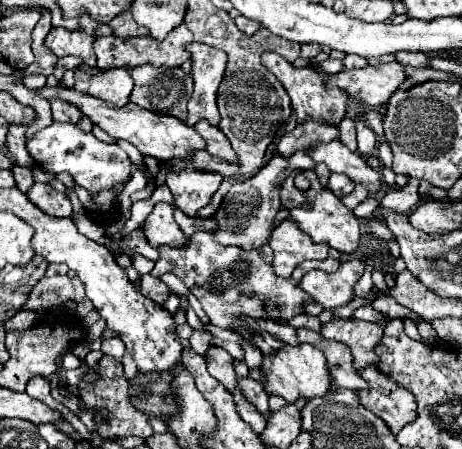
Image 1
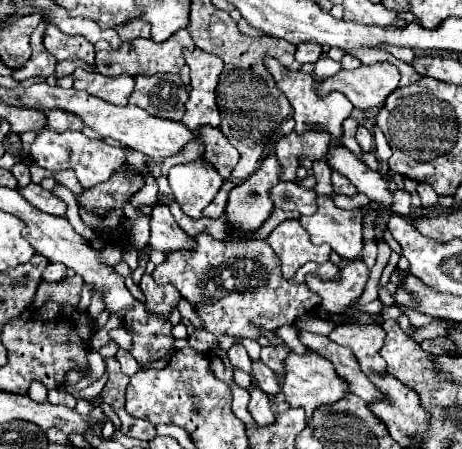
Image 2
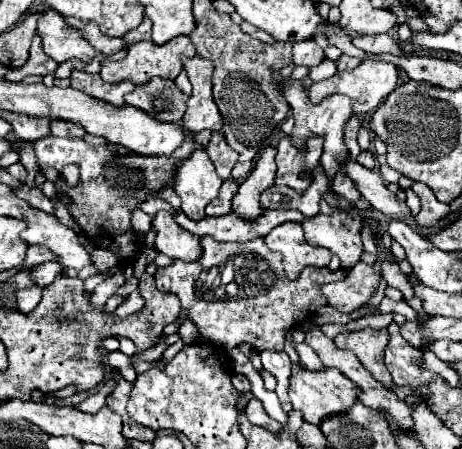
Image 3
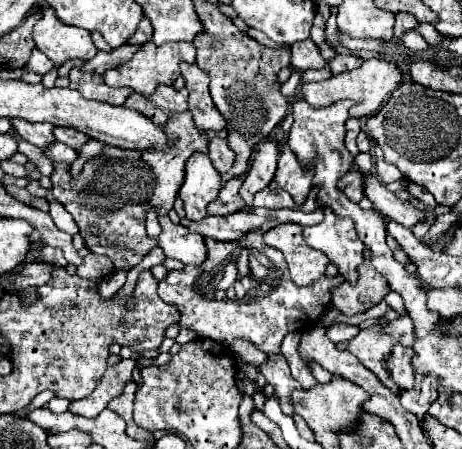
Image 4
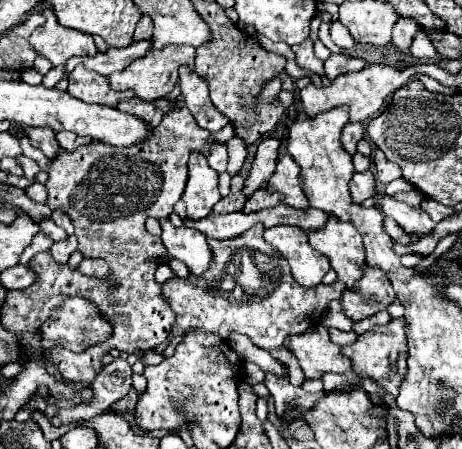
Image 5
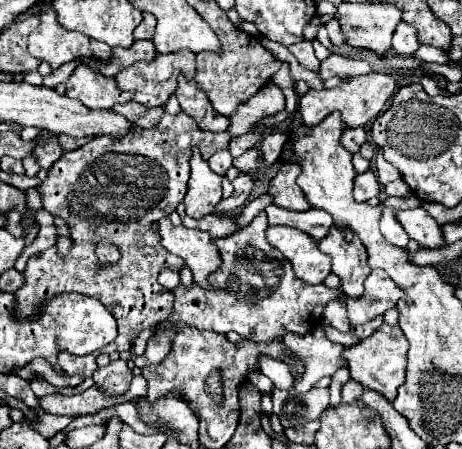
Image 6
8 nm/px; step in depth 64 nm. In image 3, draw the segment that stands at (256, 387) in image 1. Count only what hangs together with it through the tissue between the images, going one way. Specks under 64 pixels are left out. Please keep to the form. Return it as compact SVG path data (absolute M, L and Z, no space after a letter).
M252 398L252 404L246 406L246 416L252 424L256 426L262 426L262 428L268 428L270 432L280 432L280 422L276 422L274 418L270 418L262 406L262 402L258 398Z

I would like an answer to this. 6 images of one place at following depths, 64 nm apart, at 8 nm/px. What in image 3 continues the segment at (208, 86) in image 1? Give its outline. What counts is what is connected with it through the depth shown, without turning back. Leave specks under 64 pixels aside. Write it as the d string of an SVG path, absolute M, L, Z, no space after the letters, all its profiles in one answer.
M196 54L194 58L184 58L182 64L184 64L184 70L188 72L188 78L192 84L192 94L186 104L188 108L182 118L182 126L190 132L200 132L206 128L220 130L222 116L212 98L214 62Z

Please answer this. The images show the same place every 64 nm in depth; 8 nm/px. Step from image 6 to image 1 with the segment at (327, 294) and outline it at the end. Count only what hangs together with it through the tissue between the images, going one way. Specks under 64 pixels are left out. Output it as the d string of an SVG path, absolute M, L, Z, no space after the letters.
M198 230L194 236L190 236L190 242L184 248L170 248L160 246L158 248L160 258L156 260L152 276L162 276L166 272L174 272L184 280L184 284L192 290L192 294L200 300L204 312L208 314L210 322L220 328L250 328L248 320L254 318L270 318L276 322L290 320L296 314L302 314L302 304L310 300L310 296L304 294L304 290L298 288L300 278L312 270L326 270L336 272L340 262L334 258L326 258L320 262L302 262L292 276L282 278L274 274L272 268L272 248L266 244L264 248L258 248L256 252L248 252L248 256L240 256L240 248L236 246L220 246L208 232Z

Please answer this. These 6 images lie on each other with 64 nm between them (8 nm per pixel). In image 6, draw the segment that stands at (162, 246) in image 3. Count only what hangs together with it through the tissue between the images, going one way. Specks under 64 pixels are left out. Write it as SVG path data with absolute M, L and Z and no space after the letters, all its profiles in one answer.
M168 218L160 220L160 236L162 246L170 250L172 254L180 256L184 264L192 270L194 280L208 288L208 274L220 268L220 256L216 252L216 246L212 246L212 240L202 230L192 230L186 226L172 226Z

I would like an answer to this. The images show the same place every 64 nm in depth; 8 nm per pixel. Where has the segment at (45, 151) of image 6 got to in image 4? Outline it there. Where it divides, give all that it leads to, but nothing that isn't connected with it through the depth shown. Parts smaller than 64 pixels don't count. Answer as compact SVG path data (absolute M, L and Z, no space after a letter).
M10 120L12 122L12 126L14 126L14 132L22 138L22 140L26 140L26 142L30 142L30 144L34 144L34 146L40 146L40 148L44 148L44 144L50 144L52 140L54 140L54 134L52 134L52 124L46 124L46 122L42 122L42 124L32 124L32 122L28 122L28 120Z

